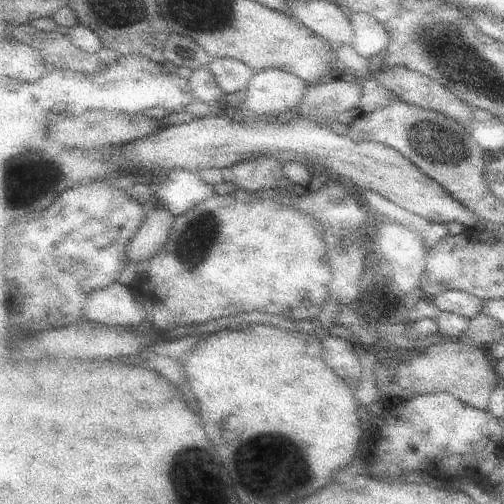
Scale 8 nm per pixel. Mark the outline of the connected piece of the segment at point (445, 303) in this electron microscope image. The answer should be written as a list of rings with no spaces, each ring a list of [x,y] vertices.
[[[450,289],[434,297],[435,305],[441,311],[450,311],[472,320],[483,313],[484,301],[476,295]]]

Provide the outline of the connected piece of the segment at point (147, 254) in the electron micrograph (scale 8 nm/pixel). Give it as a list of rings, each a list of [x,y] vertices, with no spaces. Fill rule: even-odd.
[[[156,203],[152,210],[147,212],[137,235],[130,241],[127,250],[130,264],[148,262],[156,256],[168,242],[174,223],[175,216]]]

